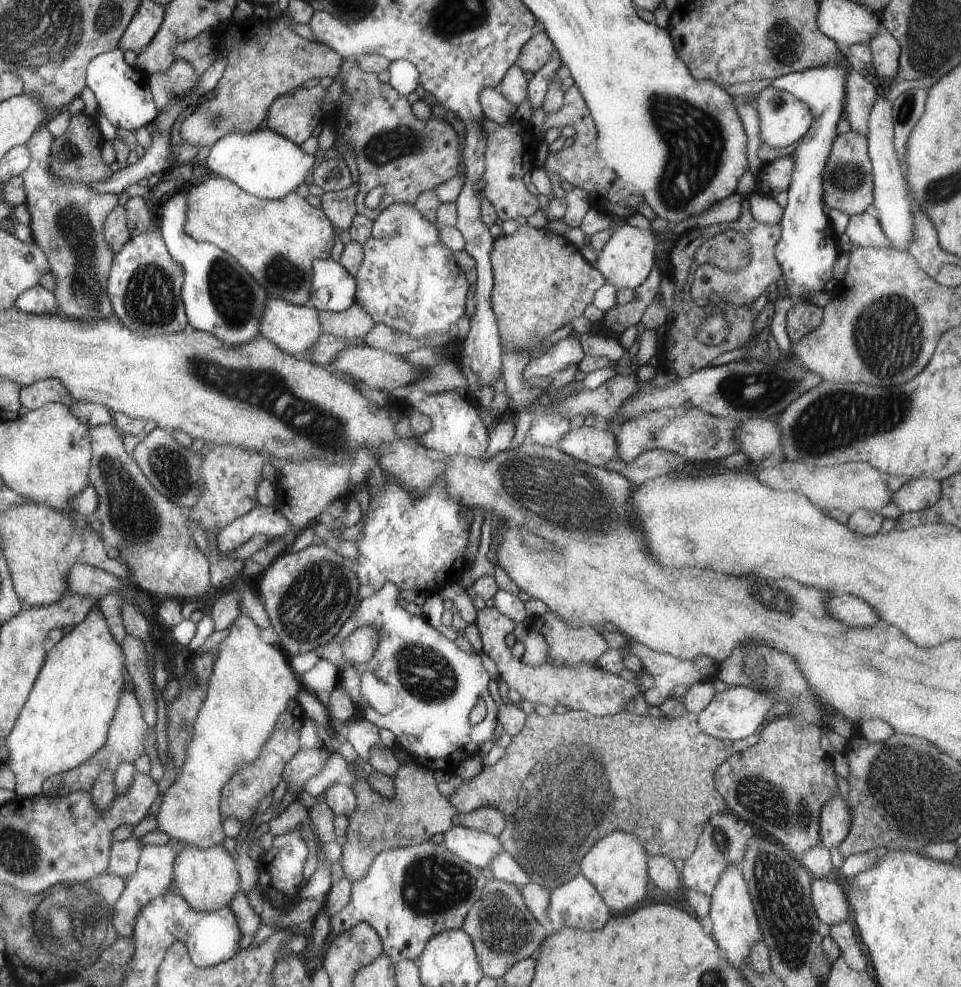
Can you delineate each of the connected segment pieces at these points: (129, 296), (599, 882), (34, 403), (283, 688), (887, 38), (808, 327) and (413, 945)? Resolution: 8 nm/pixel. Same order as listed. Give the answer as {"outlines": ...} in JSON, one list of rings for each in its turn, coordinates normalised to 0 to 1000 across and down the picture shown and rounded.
{"outlines":[[[[163,231],[134,241],[132,247],[118,259],[118,272],[111,284],[118,322],[149,342],[188,338],[193,328],[197,328],[188,306],[190,284],[193,274],[180,263]]],[[[636,843],[634,847],[625,849],[617,855],[617,859],[607,867],[602,873],[605,886],[617,896],[617,900],[627,910],[630,918],[636,924],[652,924],[663,914],[671,910],[673,904],[673,861],[669,859],[669,853],[663,851],[659,845],[650,843]]],[[[59,383],[36,387],[34,391],[22,393],[20,407],[22,407],[22,415],[28,415],[28,417],[36,417],[47,409],[68,409],[70,413],[78,409],[72,395]]],[[[251,622],[240,632],[234,648],[222,657],[226,659],[226,671],[222,673],[213,711],[201,734],[201,748],[193,764],[193,774],[174,798],[161,827],[161,841],[174,845],[178,851],[190,853],[193,857],[215,861],[232,855],[232,796],[242,784],[270,768],[276,752],[286,740],[288,727],[313,699],[299,669],[294,669],[294,663],[286,652],[272,650],[270,638],[272,636],[263,626]]],[[[915,32],[906,43],[906,69],[917,81],[931,81],[935,73],[935,45],[925,32]]],[[[844,306],[829,308],[819,316],[819,342],[821,347],[829,347],[836,340],[850,334],[856,326],[856,314],[846,310]]],[[[446,851],[436,857],[401,861],[388,871],[382,888],[365,896],[365,914],[359,920],[355,920],[347,930],[342,930],[342,936],[349,948],[357,946],[359,942],[365,942],[371,936],[384,936],[396,950],[399,969],[405,969],[409,979],[421,973],[434,975],[446,950],[459,944],[478,942],[482,938],[488,922],[501,910],[501,902],[505,900],[505,896],[507,892],[501,886],[501,879],[490,877],[488,873],[480,871],[463,855],[451,855]]]]}

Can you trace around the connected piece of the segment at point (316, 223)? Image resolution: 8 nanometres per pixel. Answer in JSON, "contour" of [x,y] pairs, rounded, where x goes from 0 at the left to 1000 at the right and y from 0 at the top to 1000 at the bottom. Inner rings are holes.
{"contour":[[[220,178],[211,186],[197,190],[197,217],[193,221],[193,235],[205,245],[217,245],[228,249],[232,255],[240,257],[276,294],[282,302],[292,302],[305,310],[317,310],[324,302],[324,286],[326,286],[326,265],[342,263],[342,253],[347,249],[347,237],[340,217],[336,213],[328,213],[307,195],[299,197],[294,203],[272,203],[267,199],[257,197],[240,182],[230,178]]]}

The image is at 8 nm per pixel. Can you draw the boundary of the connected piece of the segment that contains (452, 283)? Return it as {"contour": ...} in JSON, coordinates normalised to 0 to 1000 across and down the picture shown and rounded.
{"contour":[[[409,207],[394,215],[388,223],[386,239],[378,247],[378,265],[367,282],[371,284],[371,308],[390,324],[390,328],[401,328],[432,344],[463,340],[469,336],[467,332],[484,320],[484,296],[488,292],[486,280],[476,272],[471,255],[459,245],[455,227],[442,223],[430,207]]]}

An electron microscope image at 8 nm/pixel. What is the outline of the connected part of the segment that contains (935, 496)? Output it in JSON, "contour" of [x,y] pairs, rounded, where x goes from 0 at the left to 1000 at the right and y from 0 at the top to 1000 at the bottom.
{"contour":[[[954,484],[944,486],[933,498],[929,498],[927,509],[938,517],[938,521],[950,521],[973,513],[977,505],[979,505],[979,488]]]}

